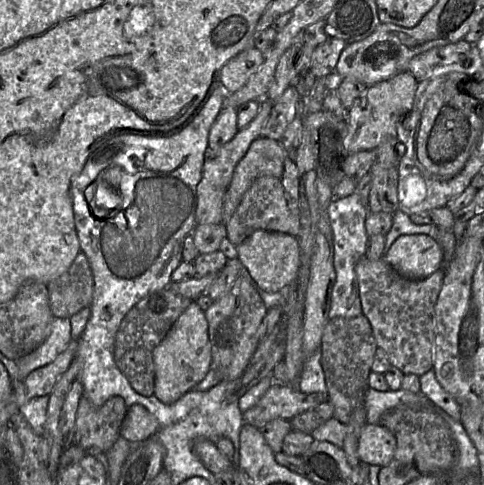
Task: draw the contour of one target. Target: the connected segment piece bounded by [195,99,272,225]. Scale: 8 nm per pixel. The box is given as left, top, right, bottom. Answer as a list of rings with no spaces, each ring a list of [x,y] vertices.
[[[261,100],[261,106],[256,117],[246,128],[238,130],[235,137],[219,148],[207,148],[204,154],[202,178],[197,185],[197,207],[195,213],[198,224],[217,224],[222,222],[223,199],[231,183],[238,162],[245,156],[251,143],[261,137],[261,130],[270,114],[272,101]]]

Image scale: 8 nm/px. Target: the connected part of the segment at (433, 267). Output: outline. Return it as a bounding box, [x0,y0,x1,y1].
[383,235,443,279]

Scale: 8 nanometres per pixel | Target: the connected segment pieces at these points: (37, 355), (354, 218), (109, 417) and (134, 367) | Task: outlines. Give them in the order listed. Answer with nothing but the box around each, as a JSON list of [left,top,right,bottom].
[[17,317,71,381],[328,192,368,318],[73,395,127,453],[113,288,192,397]]

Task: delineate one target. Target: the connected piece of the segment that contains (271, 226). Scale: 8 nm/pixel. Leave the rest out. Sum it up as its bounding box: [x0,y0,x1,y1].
[226,175,300,247]

